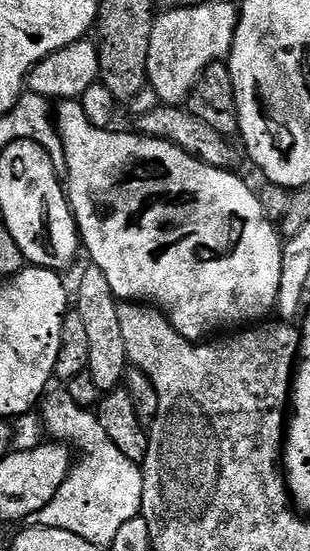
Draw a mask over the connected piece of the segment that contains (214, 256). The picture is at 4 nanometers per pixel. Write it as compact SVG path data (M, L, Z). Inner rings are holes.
M64 99L54 108L53 118L56 130L59 132L61 145L64 146L65 190L67 202L75 214L75 223L79 227L79 237L82 250L88 255L90 262L109 281L109 289L113 289L115 298L120 301L130 301L150 305L163 312L171 320L173 329L181 337L192 341L203 341L216 333L228 329L239 329L244 325L255 325L266 320L267 314L276 310L281 287L281 261L283 260L284 240L277 230L276 224L268 219L258 194L243 179L234 175L234 170L221 167L210 167L189 153L182 151L177 145L169 145L160 139L150 139L138 133L115 131L98 127L85 117L85 109L76 100ZM135 171L135 187L119 187Z

